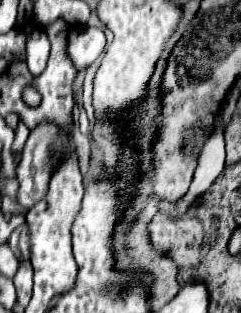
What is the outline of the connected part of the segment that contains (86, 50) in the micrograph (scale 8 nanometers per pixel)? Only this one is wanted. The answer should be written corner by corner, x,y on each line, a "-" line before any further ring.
82,25
70,31
68,53
80,71
88,67
92,61
96,61
98,55
104,51
104,47
106,47
106,35
98,27

